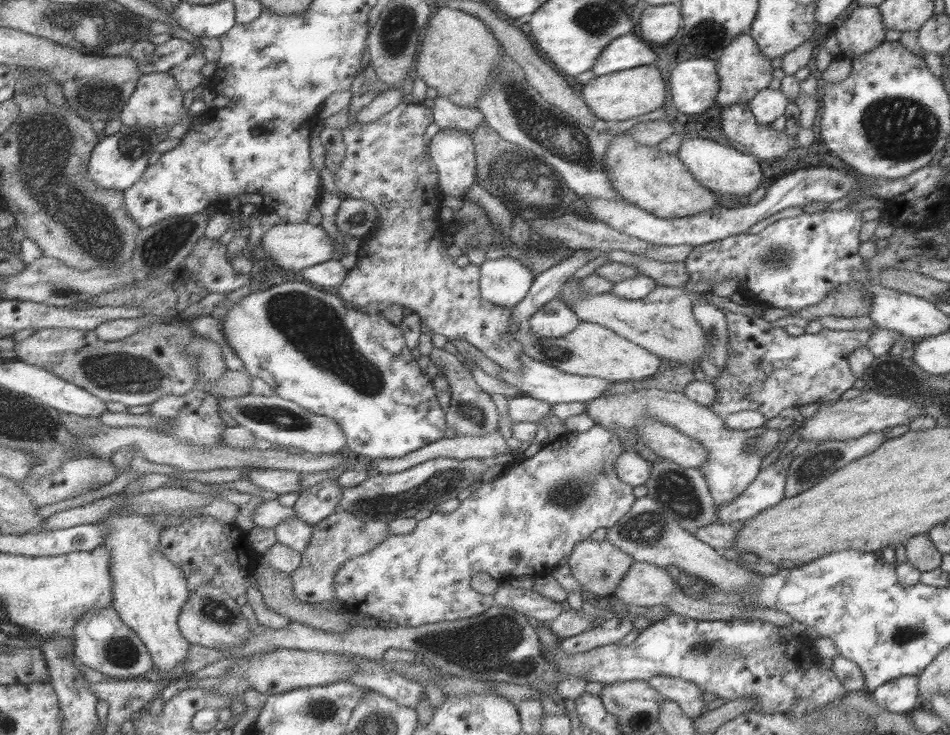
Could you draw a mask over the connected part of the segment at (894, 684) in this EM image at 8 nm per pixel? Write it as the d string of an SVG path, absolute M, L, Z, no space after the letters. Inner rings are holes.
M901 676L885 682L871 693L874 702L887 712L906 714L912 710L918 697L918 680L915 676Z

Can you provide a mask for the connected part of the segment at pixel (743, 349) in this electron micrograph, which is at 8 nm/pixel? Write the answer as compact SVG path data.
M725 312L726 327L731 354L726 355L724 369L712 380L714 399L708 407L717 416L742 410L756 410L769 420L784 408L803 406L804 404L825 404L839 400L839 396L853 386L857 376L849 370L848 357L869 340L872 330L831 330L821 329L817 333L803 333L790 336L783 327L773 327L763 317L750 317L739 313Z

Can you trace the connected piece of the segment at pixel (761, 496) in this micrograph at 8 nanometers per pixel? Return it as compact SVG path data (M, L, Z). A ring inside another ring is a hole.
M789 455L761 469L757 476L743 489L737 498L724 505L715 505L719 523L747 520L760 510L776 505L784 497L785 473Z

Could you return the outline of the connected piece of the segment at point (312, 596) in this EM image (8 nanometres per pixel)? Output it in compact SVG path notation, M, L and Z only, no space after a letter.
M335 510L326 518L312 526L312 533L309 542L300 552L299 567L290 572L292 580L292 593L299 602L329 601L333 596L333 577L336 570L345 560L354 556L362 555L371 547L374 547L389 535L387 533L387 522L380 520L368 520L363 522L355 515Z

